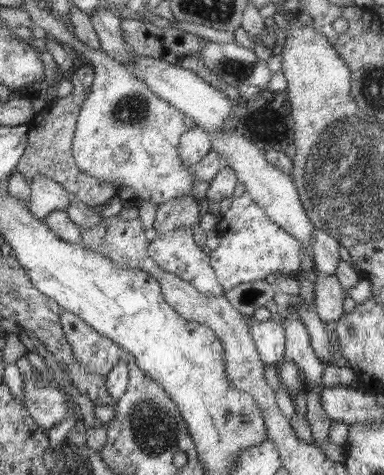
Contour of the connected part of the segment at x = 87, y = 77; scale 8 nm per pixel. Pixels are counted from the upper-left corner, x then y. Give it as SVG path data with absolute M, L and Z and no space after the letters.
M92 66L82 67L79 70L71 71L67 77L72 82L72 92L65 97L55 97L47 104L48 107L33 116L28 133L28 148L20 159L19 172L29 184L32 179L39 178L40 175L47 176L63 185L67 192L74 193L78 200L84 202L88 207L97 210L111 210L116 206L120 186L90 176L76 164L72 154L72 141L77 118L83 102L86 102L86 98L91 94L95 84L96 70Z

